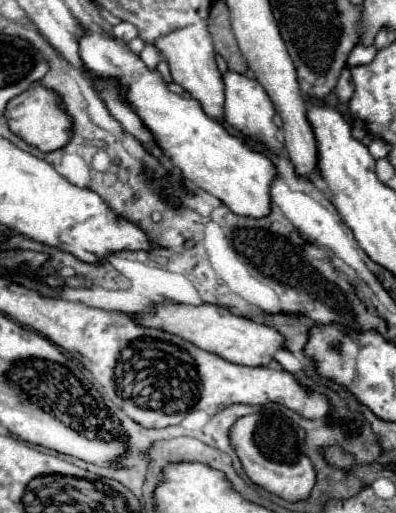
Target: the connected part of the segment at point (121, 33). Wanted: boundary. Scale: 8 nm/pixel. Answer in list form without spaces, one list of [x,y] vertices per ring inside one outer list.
[[[119,23],[119,25],[115,25],[113,27],[113,35],[117,37],[117,39],[121,39],[121,41],[125,41],[125,43],[129,43],[131,39],[135,39],[137,37],[137,27],[135,25],[131,25],[131,23]]]

